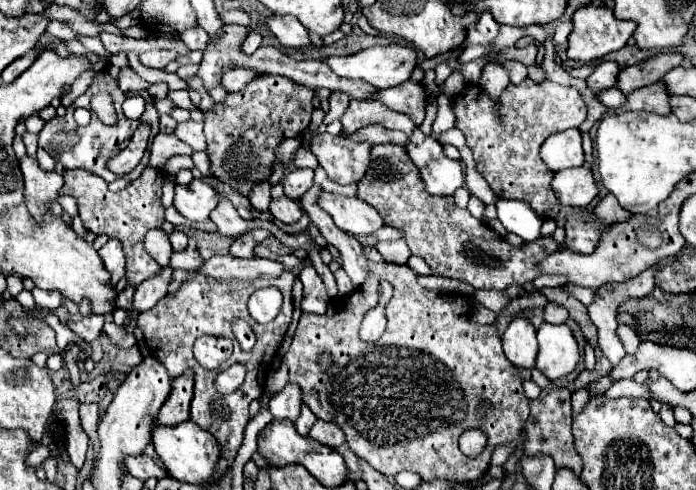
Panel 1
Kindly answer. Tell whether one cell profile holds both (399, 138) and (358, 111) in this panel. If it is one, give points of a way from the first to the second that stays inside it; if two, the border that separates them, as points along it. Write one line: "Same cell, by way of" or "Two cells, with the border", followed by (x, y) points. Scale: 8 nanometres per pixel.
Two cells, with the border (353, 134), (365, 126), (378, 124), (389, 130), (404, 132), (408, 137)

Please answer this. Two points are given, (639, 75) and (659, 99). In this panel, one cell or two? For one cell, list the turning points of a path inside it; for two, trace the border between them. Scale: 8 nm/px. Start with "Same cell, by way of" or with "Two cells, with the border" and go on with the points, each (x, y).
Two cells, with the border (626, 95), (631, 94), (631, 92), (637, 91), (638, 89), (644, 88), (645, 86), (650, 86), (651, 84), (656, 84), (657, 82), (660, 82)

